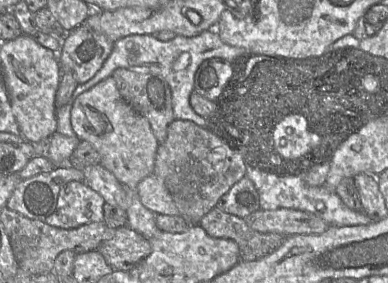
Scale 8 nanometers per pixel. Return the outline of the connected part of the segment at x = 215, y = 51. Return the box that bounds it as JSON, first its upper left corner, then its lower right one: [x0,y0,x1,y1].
[57,29,253,137]

